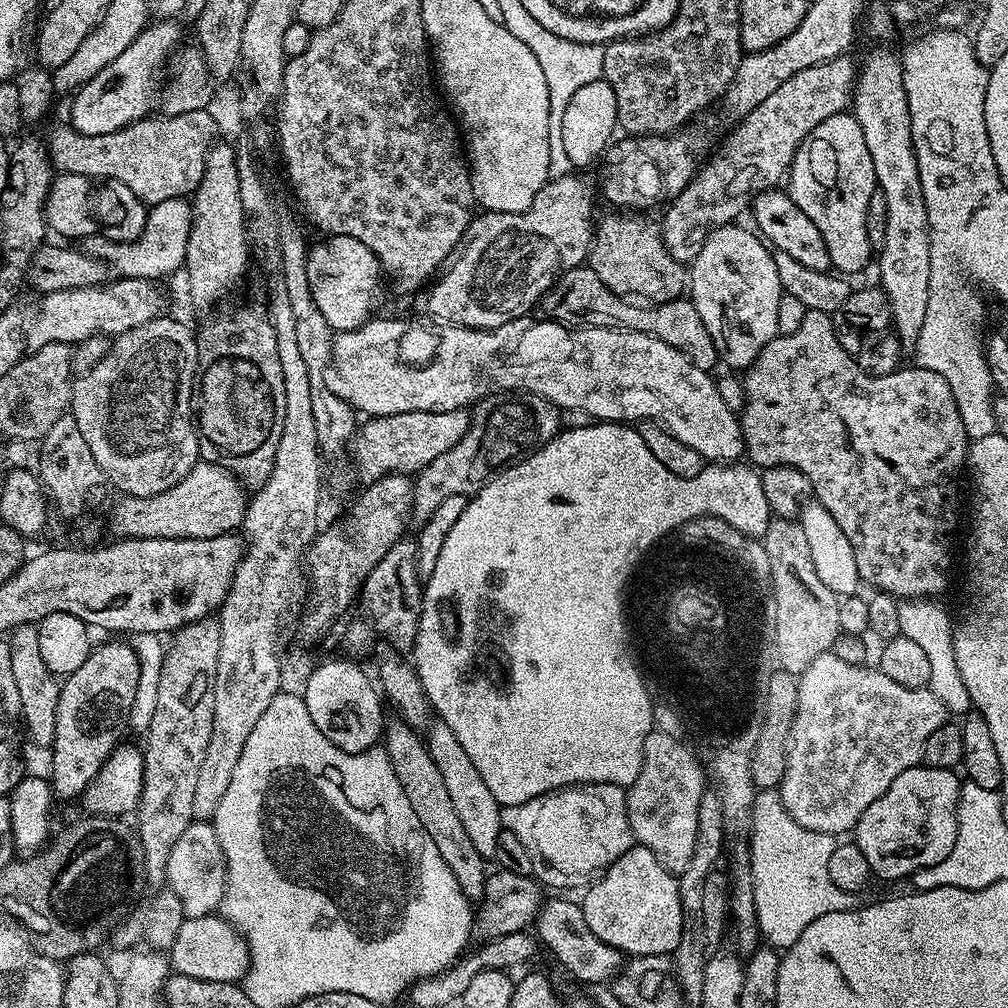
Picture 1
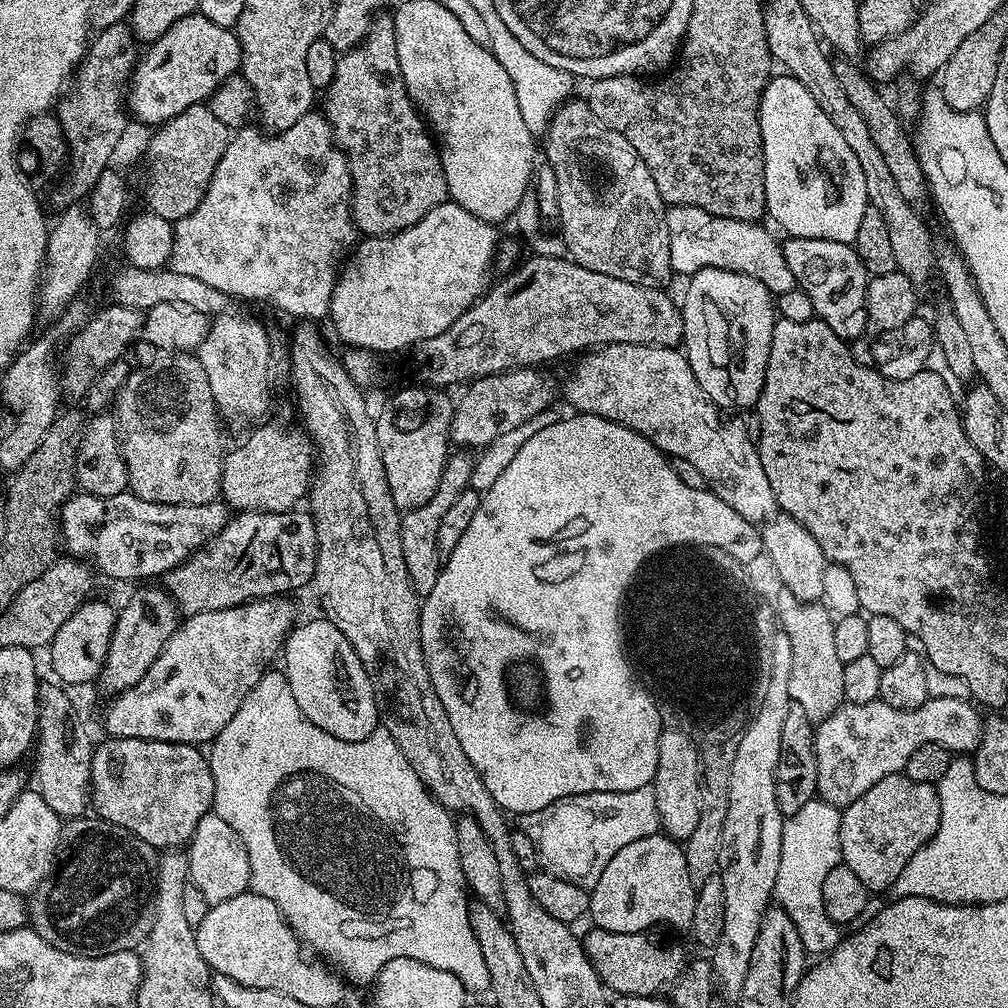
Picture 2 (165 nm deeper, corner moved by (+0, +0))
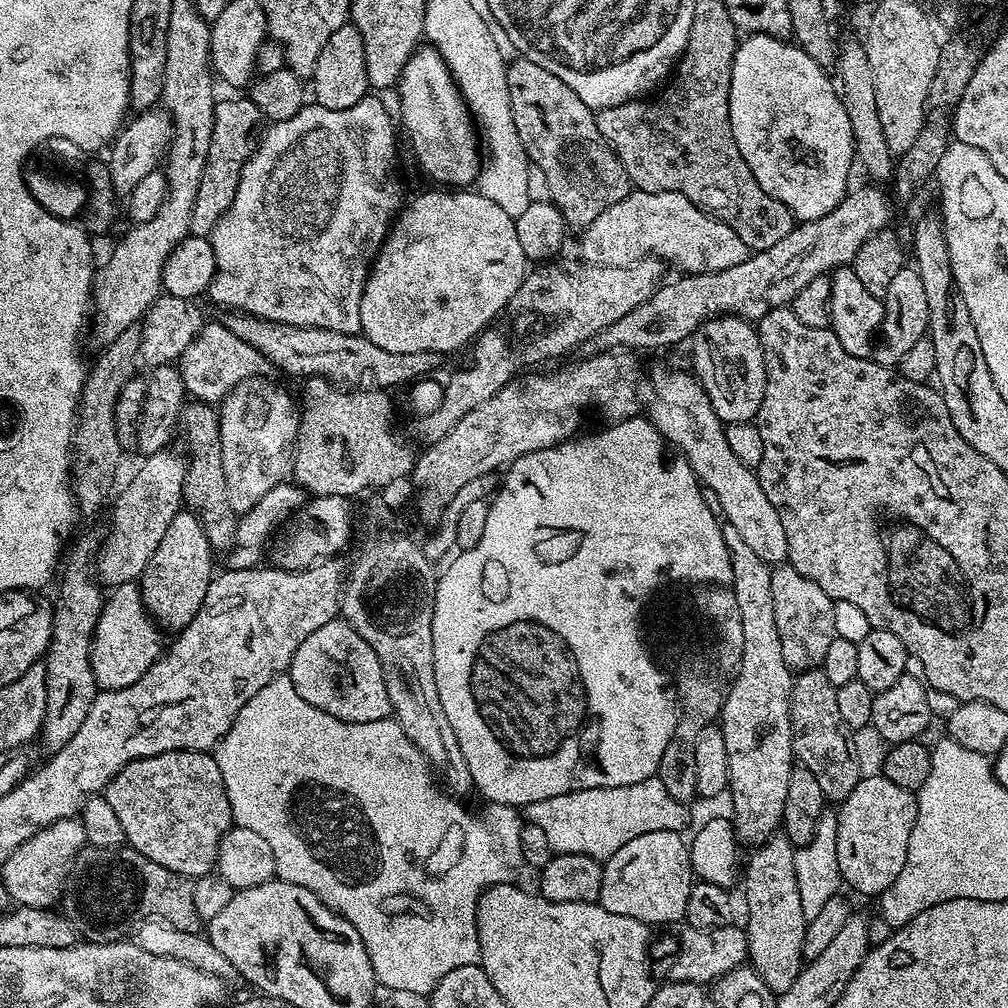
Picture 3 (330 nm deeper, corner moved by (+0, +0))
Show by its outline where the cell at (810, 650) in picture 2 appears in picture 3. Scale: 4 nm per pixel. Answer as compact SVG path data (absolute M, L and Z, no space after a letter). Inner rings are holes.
M819 667L801 671L793 679L790 726L793 757L818 778L818 786L822 786L829 801L843 800L862 778L862 771L856 757L856 744L852 741L853 733L838 714L836 687Z

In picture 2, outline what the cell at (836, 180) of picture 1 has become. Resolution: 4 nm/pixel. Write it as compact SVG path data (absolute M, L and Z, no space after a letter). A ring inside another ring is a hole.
M776 74L769 79L760 99L760 133L764 147L764 185L766 186L767 215L773 216L785 228L785 233L788 236L801 236L802 238L855 245L858 225L862 222L862 214L866 214L866 210L870 207L866 194L866 177L862 174L862 166L858 166L858 158L854 158L850 146L846 146L842 134L838 134L838 126L834 126L834 122L830 122L830 118L826 118L822 106L818 106L818 102L814 102L814 98L810 98L810 90L806 90L806 86L802 86L802 82L798 82L793 76L787 74Z

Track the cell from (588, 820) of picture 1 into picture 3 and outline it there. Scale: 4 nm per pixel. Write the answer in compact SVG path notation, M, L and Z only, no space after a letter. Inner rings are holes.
M653 778L630 786L579 788L577 792L542 798L542 802L527 805L526 820L546 833L553 853L584 854L603 862L642 834L654 834L654 830L683 833L688 824L688 808L685 801L670 798L666 786L659 778Z

